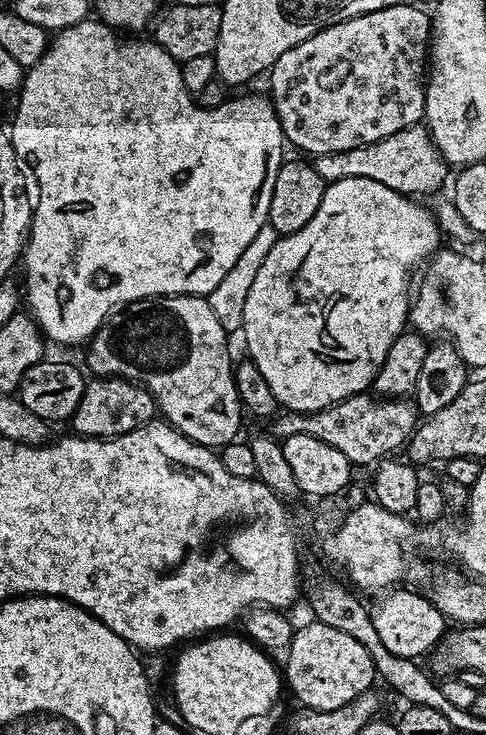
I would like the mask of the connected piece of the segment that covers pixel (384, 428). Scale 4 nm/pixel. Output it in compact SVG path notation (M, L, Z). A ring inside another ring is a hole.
M372 394L348 396L329 408L317 412L281 411L271 421L271 435L282 442L294 434L310 434L310 438L318 438L326 442L326 446L334 446L334 450L342 450L353 466L360 464L375 465L385 459L395 448L403 449L409 437L418 425L418 413L415 403L404 398L377 398Z

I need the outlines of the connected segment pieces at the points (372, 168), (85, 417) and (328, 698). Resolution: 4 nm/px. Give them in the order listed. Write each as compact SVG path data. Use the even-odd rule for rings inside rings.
M422 124L407 127L406 130L392 134L389 138L356 147L354 150L319 156L312 165L317 174L328 184L342 178L371 178L395 192L411 196L432 193L444 182L447 183L446 176L448 172L450 174L449 167L433 143L427 127Z
M92 378L85 383L81 401L74 410L70 425L78 436L92 436L95 440L112 440L115 436L130 434L143 424L157 419L156 400L141 384L119 378Z
M310 622L295 629L289 642L286 655L288 665L282 668L286 677L286 688L293 692L304 708L314 710L338 710L338 706L346 706L358 694L377 683L378 677L374 662L366 646L343 633L317 622Z

